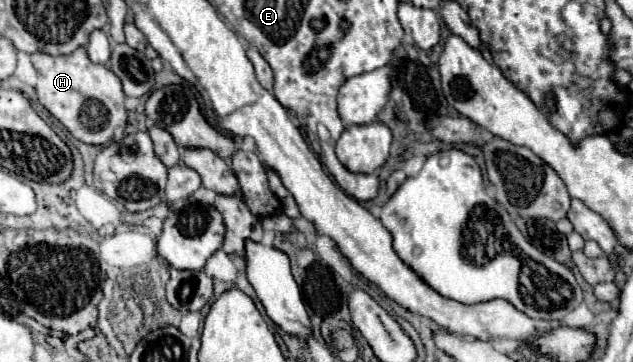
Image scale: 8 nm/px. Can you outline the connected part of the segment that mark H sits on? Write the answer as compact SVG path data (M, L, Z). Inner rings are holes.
M77 48L69 56L49 56L43 52L31 54L31 62L37 70L37 98L39 102L81 142L107 144L113 138L117 126L125 126L127 110L123 106L125 94L121 80L105 66L93 64L87 58L85 48Z

